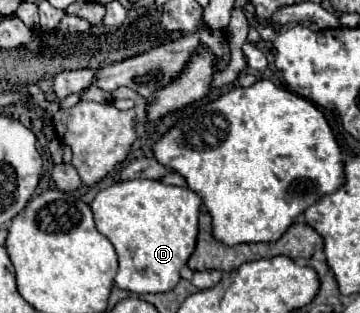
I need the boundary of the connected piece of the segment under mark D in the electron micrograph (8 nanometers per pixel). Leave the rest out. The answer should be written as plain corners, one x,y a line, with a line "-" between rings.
152,179
114,183
92,201
96,229
110,239
118,255
116,287
138,295
164,293
178,285
180,269
196,245
200,197
188,187
172,187

